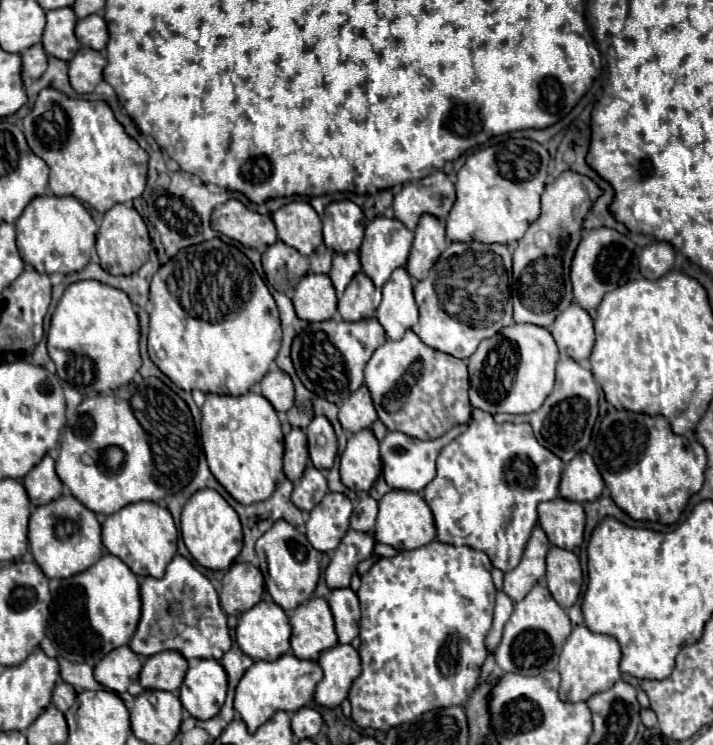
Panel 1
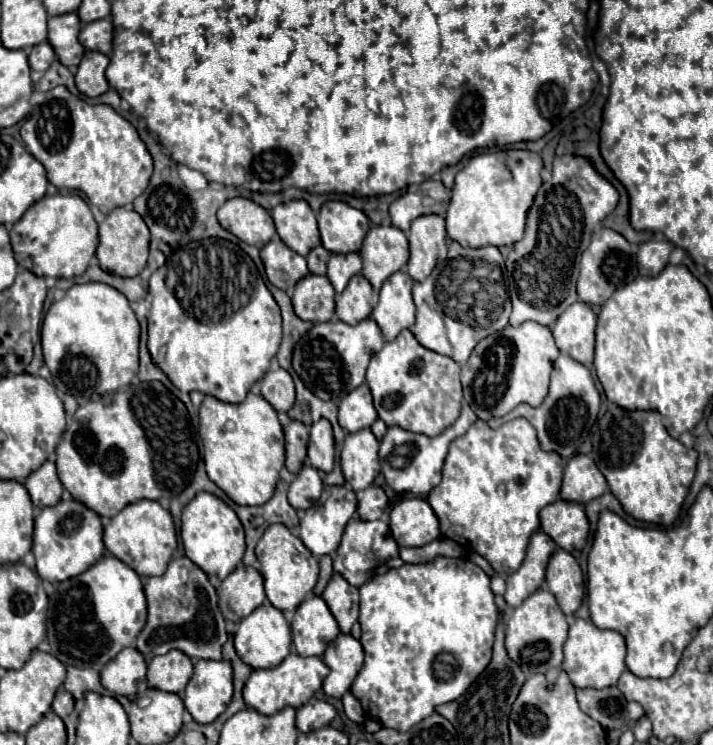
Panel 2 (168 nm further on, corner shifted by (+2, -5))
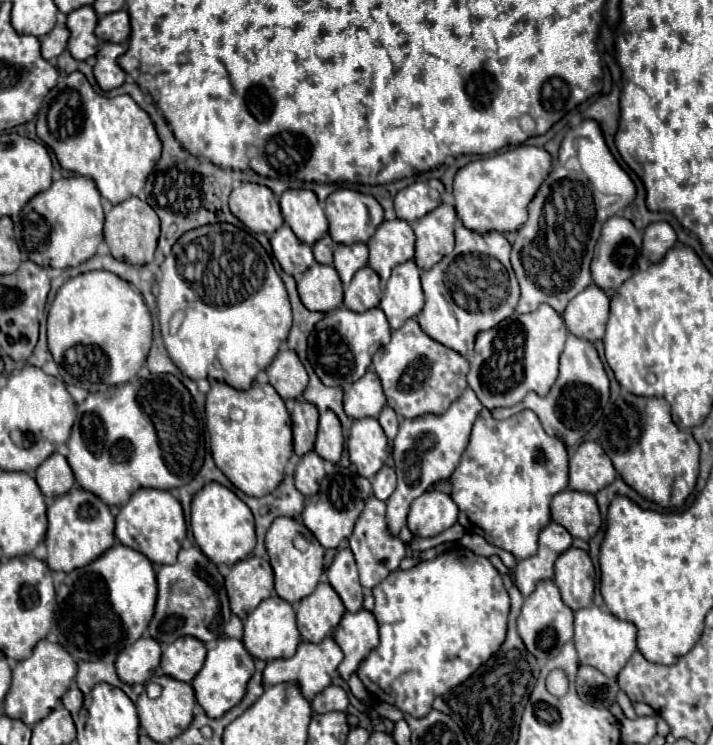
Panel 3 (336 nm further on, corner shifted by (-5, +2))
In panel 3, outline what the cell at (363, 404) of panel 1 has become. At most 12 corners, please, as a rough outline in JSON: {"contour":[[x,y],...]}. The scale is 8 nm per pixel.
{"contour":[[367,371],[345,393],[347,417],[379,417],[387,405],[379,377]]}

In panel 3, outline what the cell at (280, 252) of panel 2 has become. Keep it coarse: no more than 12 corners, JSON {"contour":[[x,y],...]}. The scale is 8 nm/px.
{"contour":[[287,225],[271,237],[281,269],[297,281],[315,261]]}

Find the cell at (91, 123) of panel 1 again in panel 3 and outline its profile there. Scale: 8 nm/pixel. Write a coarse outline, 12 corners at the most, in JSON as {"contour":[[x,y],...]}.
{"contour":[[79,71],[37,113],[63,169],[113,205],[161,157],[149,115]]}

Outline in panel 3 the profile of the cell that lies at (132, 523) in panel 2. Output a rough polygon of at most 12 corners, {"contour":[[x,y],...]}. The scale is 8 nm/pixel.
{"contour":[[139,489],[115,537],[155,565],[175,563],[187,525],[169,491]]}

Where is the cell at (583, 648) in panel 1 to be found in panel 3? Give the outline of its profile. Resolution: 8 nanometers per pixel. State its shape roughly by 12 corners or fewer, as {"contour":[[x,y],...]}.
{"contour":[[599,609],[575,613],[579,665],[617,677],[635,625]]}

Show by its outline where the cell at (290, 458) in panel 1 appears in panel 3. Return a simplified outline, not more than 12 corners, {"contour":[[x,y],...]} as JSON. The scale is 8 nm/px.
{"contour":[[299,399],[291,411],[293,447],[301,457],[315,445],[317,409]]}

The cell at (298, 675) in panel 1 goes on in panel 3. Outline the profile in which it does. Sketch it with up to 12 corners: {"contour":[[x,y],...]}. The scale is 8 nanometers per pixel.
{"contour":[[331,637],[301,641],[263,671],[263,687],[297,683],[311,701],[331,685],[343,653]]}

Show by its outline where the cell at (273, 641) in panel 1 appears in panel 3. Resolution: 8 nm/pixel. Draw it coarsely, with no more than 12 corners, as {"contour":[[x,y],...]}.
{"contour":[[279,595],[245,619],[243,645],[263,661],[293,657],[301,637]]}

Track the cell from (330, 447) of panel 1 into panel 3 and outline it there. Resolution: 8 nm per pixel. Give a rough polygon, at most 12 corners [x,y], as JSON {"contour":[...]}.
{"contour":[[323,411],[315,453],[337,463],[343,429],[335,413]]}

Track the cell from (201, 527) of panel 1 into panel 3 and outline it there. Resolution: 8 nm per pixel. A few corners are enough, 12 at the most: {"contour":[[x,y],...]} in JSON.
{"contour":[[207,483],[191,501],[191,531],[215,563],[255,547],[251,509]]}

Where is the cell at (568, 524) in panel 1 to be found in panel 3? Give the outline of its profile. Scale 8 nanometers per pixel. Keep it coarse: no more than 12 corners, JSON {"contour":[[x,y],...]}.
{"contour":[[565,489],[551,519],[589,541],[601,525],[595,497]]}

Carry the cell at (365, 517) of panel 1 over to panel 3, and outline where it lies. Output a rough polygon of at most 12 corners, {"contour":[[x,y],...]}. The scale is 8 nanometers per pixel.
{"contour":[[385,465],[371,481],[373,495],[387,501],[395,491],[395,471]]}

